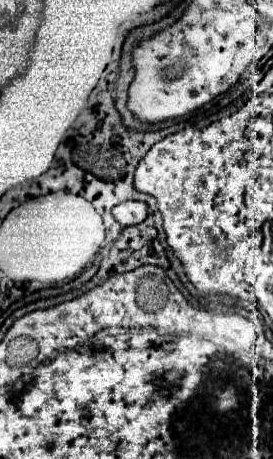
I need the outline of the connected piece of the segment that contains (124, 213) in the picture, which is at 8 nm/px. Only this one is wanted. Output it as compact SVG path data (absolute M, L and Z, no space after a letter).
M125 201L125 203L119 203L117 207L113 207L113 217L123 227L139 225L147 217L147 205L143 201Z

